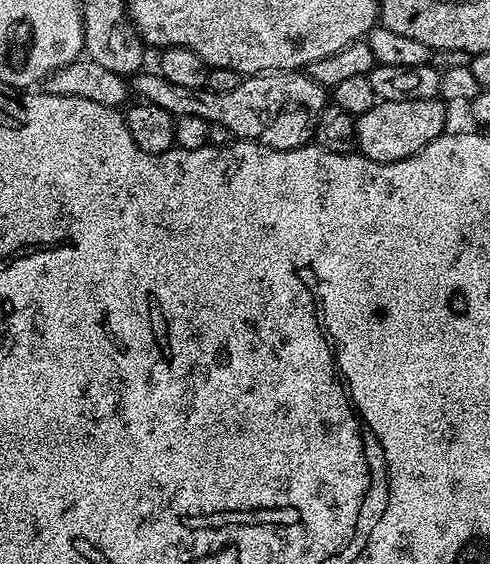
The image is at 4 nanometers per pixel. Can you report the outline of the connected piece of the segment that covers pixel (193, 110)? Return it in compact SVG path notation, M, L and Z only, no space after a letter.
M142 71L132 74L131 89L137 93L142 102L163 107L174 117L183 115L199 115L199 119L207 119L210 125L223 124L228 130L234 133L237 139L259 139L261 144L272 149L298 149L300 145L308 145L314 140L317 132L317 120L321 112L325 110L327 104L326 90L318 81L313 81L301 71L274 71L272 73L262 73L260 75L246 76L235 87L235 91L223 91L216 93L208 87L204 89L192 89L191 87L178 87L175 83L167 83L163 79L160 71Z

